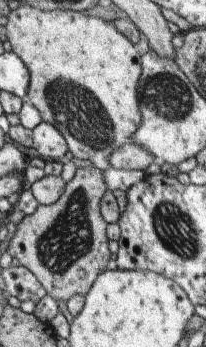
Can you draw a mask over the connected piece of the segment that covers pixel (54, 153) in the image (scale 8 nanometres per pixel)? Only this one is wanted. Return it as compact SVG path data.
M46 122L39 123L33 129L33 148L40 158L47 161L59 161L69 153L63 135Z

